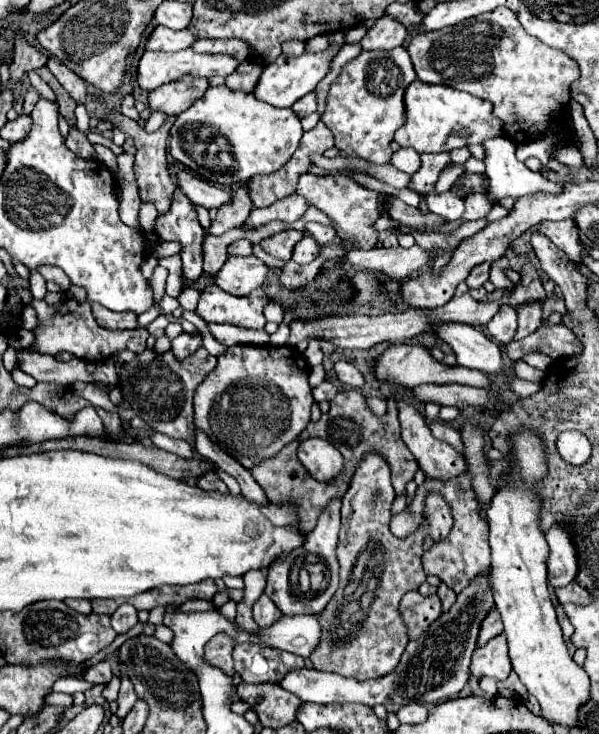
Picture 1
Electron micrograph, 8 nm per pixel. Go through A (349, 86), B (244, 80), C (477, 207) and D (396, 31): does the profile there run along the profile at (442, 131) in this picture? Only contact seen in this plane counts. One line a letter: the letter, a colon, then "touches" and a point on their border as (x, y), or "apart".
A: touches (404, 106)
B: apart
C: apart
D: apart

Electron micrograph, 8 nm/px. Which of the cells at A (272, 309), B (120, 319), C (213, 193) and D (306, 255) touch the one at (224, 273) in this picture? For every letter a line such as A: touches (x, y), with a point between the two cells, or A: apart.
A: apart
B: apart
C: apart
D: apart

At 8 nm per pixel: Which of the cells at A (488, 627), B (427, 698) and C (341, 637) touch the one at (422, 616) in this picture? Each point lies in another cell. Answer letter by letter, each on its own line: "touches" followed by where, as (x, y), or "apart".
A: apart
B: touches (428, 627)
C: touches (402, 615)

